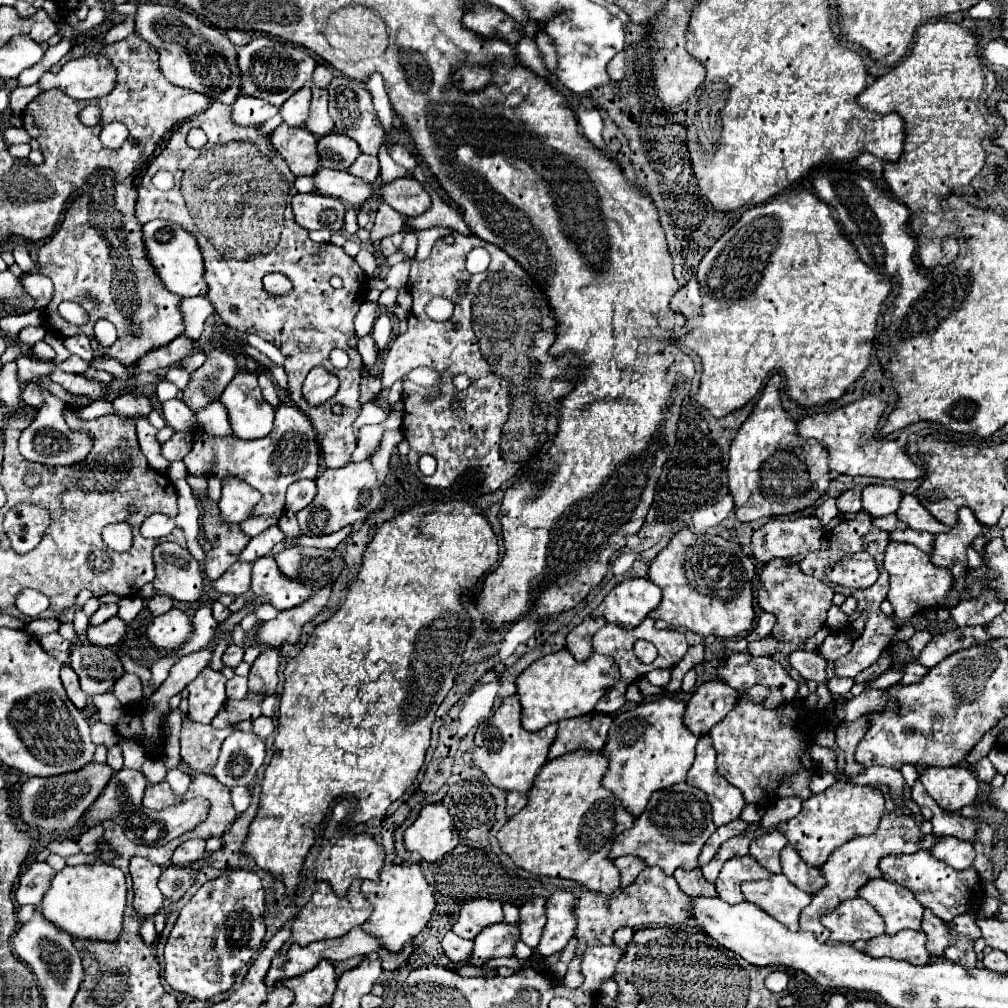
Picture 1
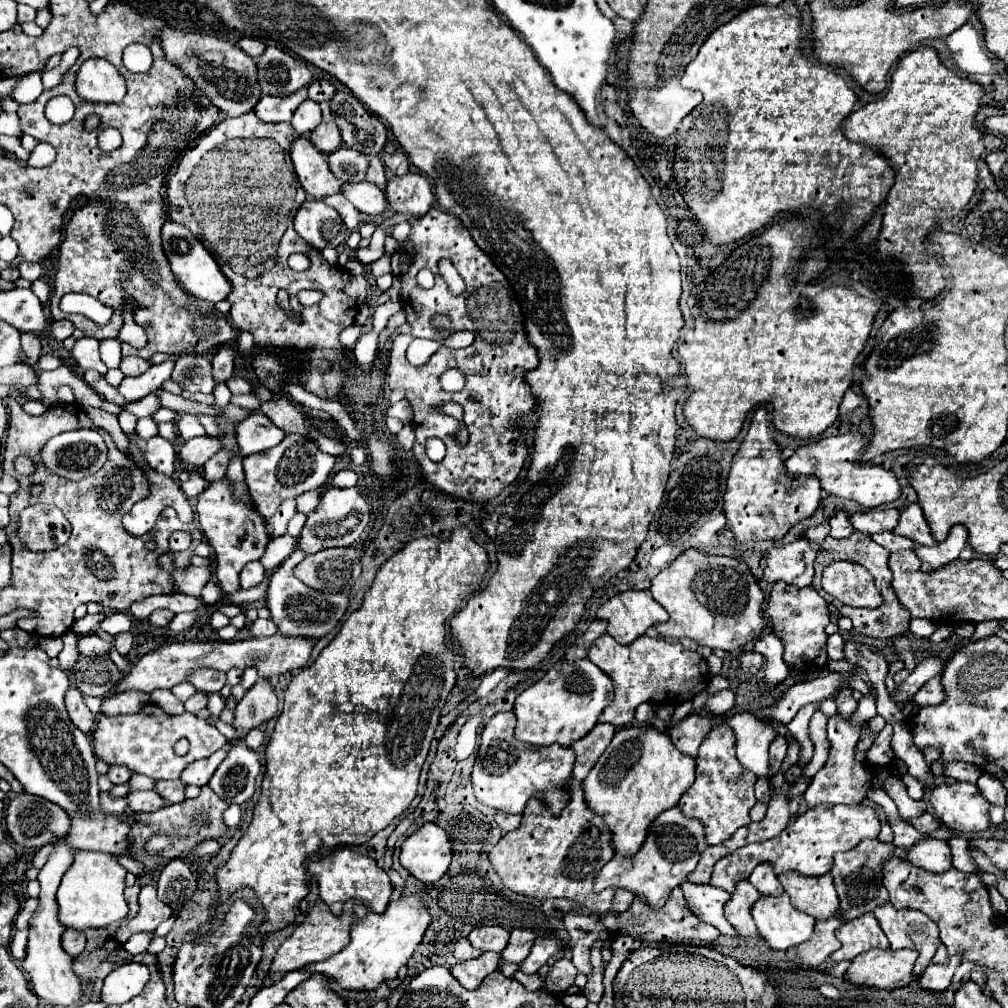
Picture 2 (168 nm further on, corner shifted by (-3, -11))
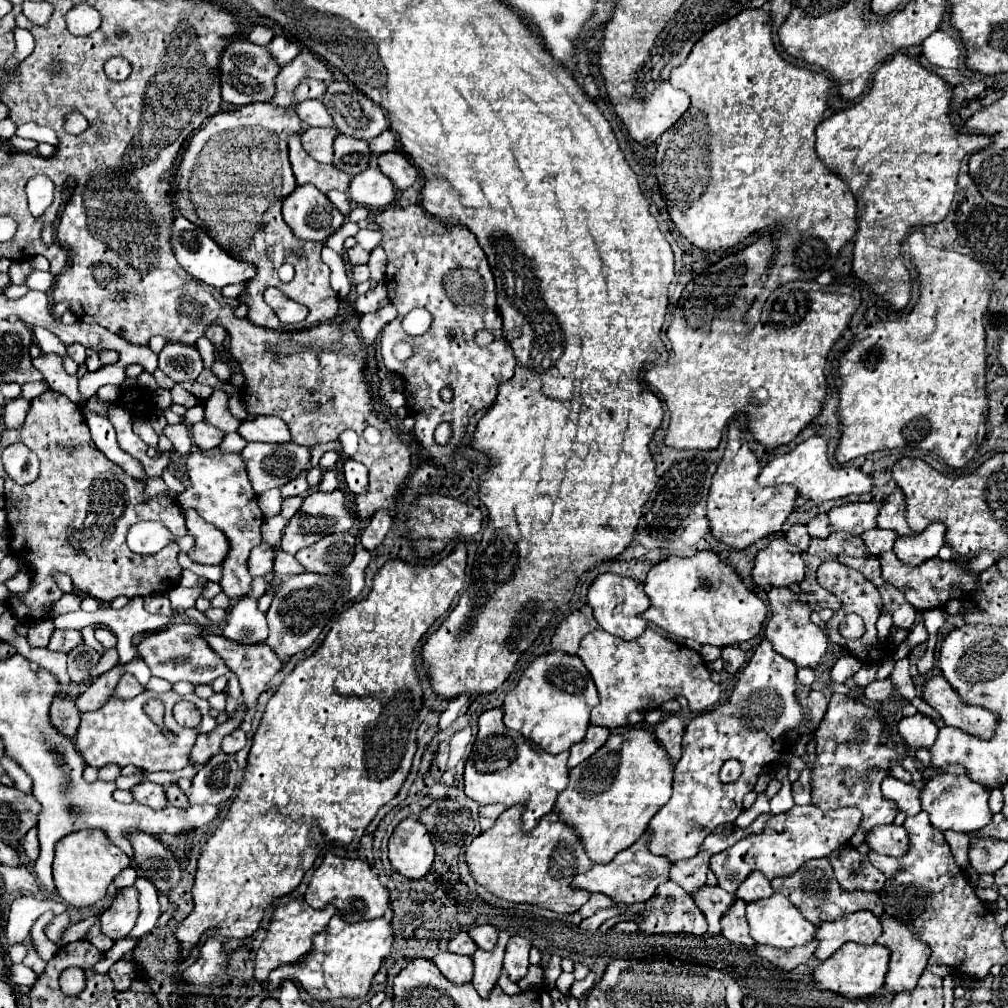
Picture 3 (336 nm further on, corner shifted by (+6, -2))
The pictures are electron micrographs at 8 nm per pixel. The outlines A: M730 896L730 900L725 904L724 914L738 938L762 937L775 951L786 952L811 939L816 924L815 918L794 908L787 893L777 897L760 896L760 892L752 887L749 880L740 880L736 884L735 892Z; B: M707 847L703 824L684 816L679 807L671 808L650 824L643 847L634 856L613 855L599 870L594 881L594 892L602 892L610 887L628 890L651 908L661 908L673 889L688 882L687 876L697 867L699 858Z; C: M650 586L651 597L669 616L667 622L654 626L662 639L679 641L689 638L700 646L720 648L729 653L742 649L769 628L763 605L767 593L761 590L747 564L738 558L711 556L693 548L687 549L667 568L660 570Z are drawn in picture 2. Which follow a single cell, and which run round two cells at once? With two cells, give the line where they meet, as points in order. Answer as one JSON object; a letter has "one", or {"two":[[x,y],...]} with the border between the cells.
{"A":{"two":[[760,896],[750,909],[754,926],[760,936]]},"B":"one","C":"one"}

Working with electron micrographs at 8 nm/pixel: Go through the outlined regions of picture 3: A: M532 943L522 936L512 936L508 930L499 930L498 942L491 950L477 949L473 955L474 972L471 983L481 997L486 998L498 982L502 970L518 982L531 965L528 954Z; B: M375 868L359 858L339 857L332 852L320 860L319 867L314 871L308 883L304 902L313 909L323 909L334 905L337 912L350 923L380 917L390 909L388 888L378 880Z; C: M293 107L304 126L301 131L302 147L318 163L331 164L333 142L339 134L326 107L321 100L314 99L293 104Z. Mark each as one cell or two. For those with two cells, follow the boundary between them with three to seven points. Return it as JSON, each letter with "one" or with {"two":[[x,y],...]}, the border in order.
{"A":{"two":[[513,936],[505,946],[505,954],[502,959],[503,969]]},"B":"one","C":{"two":[[304,128],[317,125],[326,125],[334,128]]}}

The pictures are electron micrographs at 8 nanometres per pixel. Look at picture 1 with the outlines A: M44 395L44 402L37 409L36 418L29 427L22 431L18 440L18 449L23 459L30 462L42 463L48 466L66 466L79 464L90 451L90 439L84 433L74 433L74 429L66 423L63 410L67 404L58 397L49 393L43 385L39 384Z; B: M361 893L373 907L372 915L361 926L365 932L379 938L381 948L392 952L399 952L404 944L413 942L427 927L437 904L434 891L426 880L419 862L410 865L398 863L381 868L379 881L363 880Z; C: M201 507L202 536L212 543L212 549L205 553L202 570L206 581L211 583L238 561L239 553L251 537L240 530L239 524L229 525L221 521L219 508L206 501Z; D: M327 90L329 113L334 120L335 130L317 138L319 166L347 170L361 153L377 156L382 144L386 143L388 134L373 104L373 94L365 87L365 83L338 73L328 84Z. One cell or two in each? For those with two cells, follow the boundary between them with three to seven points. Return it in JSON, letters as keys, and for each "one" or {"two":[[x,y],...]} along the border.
{"A":"one","B":"one","C":"one","D":{"two":[[334,131],[349,136],[361,152]]}}

